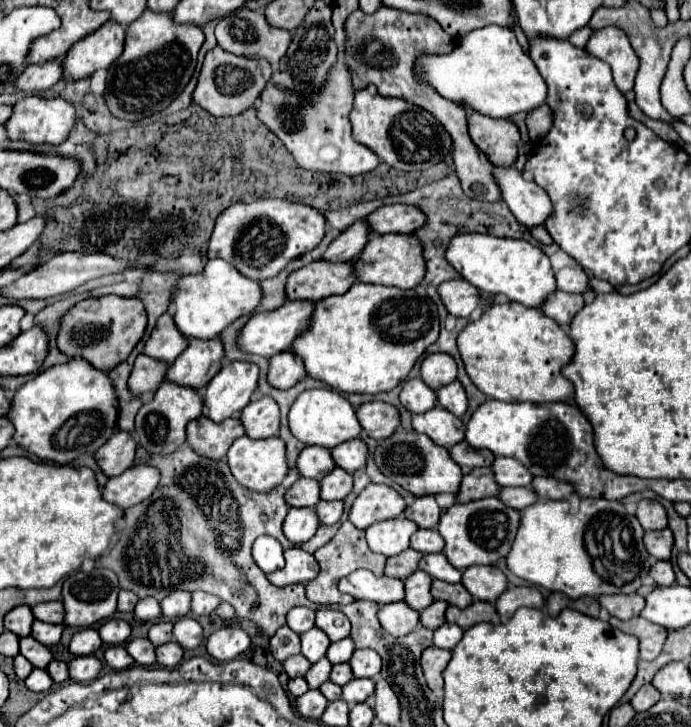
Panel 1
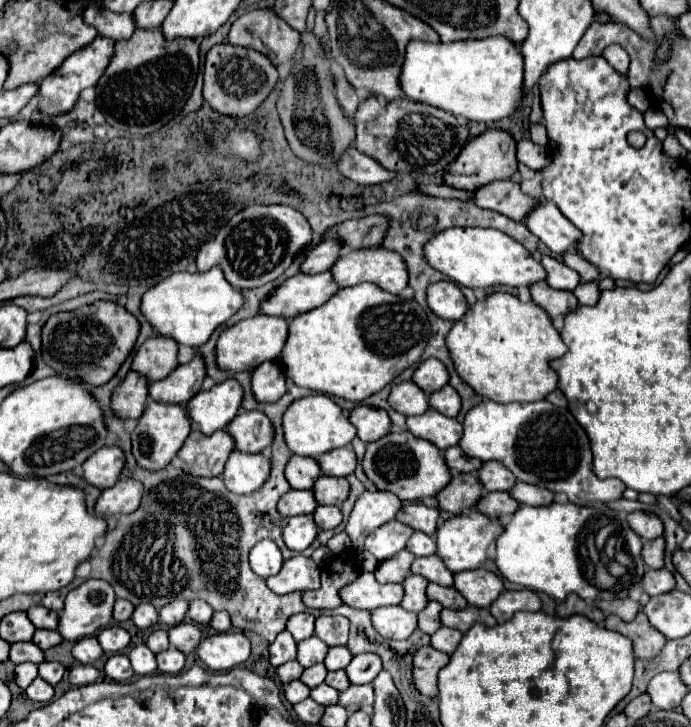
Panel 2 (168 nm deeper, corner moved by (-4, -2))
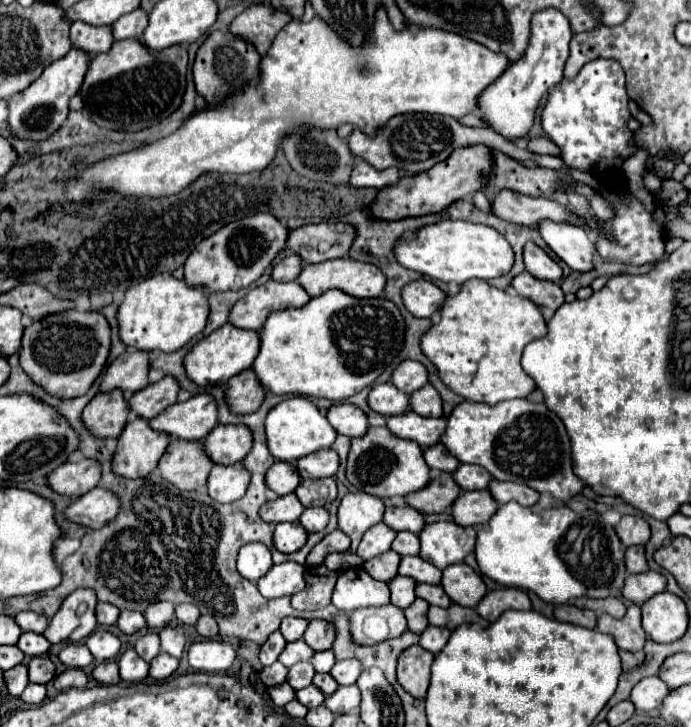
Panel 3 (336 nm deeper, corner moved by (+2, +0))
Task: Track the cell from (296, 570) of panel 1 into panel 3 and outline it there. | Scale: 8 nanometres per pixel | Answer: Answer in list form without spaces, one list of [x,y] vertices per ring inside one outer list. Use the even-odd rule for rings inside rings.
[[[297,562],[275,564],[263,578],[257,580],[257,588],[265,598],[293,596],[305,588],[305,566]]]

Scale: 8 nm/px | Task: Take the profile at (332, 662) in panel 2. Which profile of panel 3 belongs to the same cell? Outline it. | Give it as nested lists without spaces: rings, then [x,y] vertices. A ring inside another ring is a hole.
[[[325,650],[325,652],[317,652],[311,658],[311,664],[315,666],[315,672],[329,672],[335,664],[335,654],[333,650]]]

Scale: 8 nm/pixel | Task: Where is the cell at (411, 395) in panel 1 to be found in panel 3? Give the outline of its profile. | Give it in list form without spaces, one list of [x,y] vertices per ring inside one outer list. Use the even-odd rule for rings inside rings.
[[[391,382],[377,384],[369,392],[369,406],[383,416],[395,416],[409,410],[409,396]]]

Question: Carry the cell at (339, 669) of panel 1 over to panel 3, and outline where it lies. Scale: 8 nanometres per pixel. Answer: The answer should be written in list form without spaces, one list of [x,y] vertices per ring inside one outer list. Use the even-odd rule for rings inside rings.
[[[315,674],[313,684],[315,684],[319,690],[323,690],[327,696],[339,688],[339,684],[335,682],[335,678],[333,678],[331,674]]]

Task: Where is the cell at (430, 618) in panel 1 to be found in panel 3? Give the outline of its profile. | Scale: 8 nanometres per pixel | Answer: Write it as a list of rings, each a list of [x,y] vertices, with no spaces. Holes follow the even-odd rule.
[[[417,598],[407,610],[405,610],[405,616],[407,616],[407,622],[409,622],[409,630],[415,632],[415,634],[421,634],[429,622],[427,622],[427,610],[429,610],[429,604],[423,600],[423,598]]]

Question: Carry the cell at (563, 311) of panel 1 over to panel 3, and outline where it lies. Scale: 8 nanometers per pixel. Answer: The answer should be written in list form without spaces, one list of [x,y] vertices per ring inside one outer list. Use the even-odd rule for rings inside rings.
[[[521,272],[519,276],[515,276],[513,282],[511,282],[511,286],[517,290],[519,296],[529,298],[539,308],[547,306],[551,310],[557,310],[565,302],[565,294],[563,294],[563,290],[561,290],[559,284],[537,280],[531,274],[527,274],[527,272]]]

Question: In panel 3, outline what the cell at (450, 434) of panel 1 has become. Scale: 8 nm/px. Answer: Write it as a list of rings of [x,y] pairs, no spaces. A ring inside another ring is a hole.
[[[409,410],[405,414],[389,416],[387,428],[399,438],[415,440],[421,444],[421,448],[429,448],[441,440],[447,428],[447,422],[445,418],[427,418],[427,416],[419,416],[417,412]]]

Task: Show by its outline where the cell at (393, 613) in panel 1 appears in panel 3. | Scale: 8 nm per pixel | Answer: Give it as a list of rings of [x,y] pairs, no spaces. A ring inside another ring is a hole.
[[[393,604],[379,608],[359,608],[351,614],[351,632],[359,644],[379,644],[383,640],[401,636],[405,630],[405,614]]]

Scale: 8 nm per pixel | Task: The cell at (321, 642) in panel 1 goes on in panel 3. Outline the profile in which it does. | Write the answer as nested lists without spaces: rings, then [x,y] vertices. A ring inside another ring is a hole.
[[[297,640],[297,642],[289,642],[283,650],[283,654],[279,656],[279,662],[287,668],[291,668],[293,664],[297,662],[303,662],[303,660],[309,660],[311,656],[315,654],[315,650],[311,646],[307,646],[305,640]]]

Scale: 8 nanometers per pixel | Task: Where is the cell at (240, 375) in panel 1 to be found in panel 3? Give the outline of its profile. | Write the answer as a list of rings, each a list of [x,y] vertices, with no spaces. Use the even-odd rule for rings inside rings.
[[[203,392],[187,402],[169,406],[163,414],[151,420],[151,428],[185,440],[203,440],[215,428],[217,416],[219,412],[215,398]]]

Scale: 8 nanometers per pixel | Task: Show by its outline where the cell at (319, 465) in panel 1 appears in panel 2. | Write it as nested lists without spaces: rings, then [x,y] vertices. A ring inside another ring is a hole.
[[[291,456],[289,466],[285,468],[285,478],[293,490],[311,490],[313,482],[321,476],[321,468],[313,458]]]

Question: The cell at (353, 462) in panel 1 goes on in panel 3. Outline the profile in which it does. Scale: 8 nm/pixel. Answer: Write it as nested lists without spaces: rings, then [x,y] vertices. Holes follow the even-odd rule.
[[[333,448],[319,450],[315,454],[309,454],[307,458],[299,458],[297,462],[301,478],[325,478],[325,476],[335,476],[339,468],[339,456],[335,454]]]

